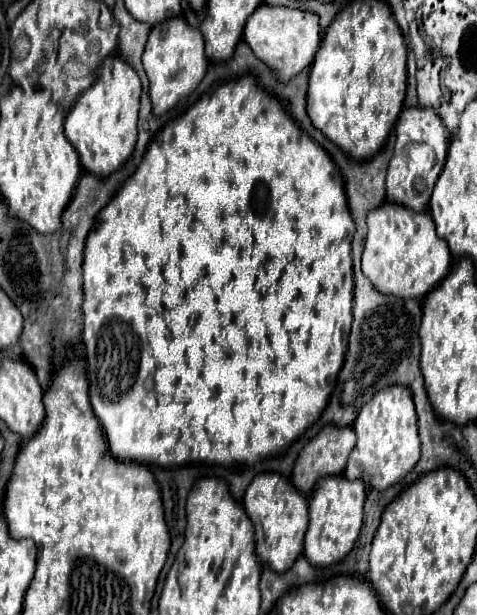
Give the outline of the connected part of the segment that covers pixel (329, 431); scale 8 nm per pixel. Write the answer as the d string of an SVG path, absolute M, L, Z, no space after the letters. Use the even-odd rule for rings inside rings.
M325 426L299 454L293 468L293 486L301 494L309 494L323 476L339 476L347 464L355 444L353 428Z

